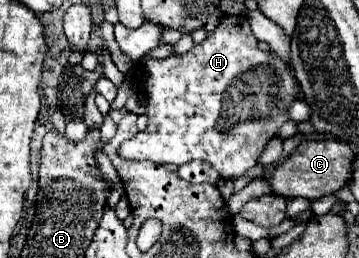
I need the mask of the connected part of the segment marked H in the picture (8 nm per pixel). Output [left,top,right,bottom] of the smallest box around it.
[120,16,300,180]

